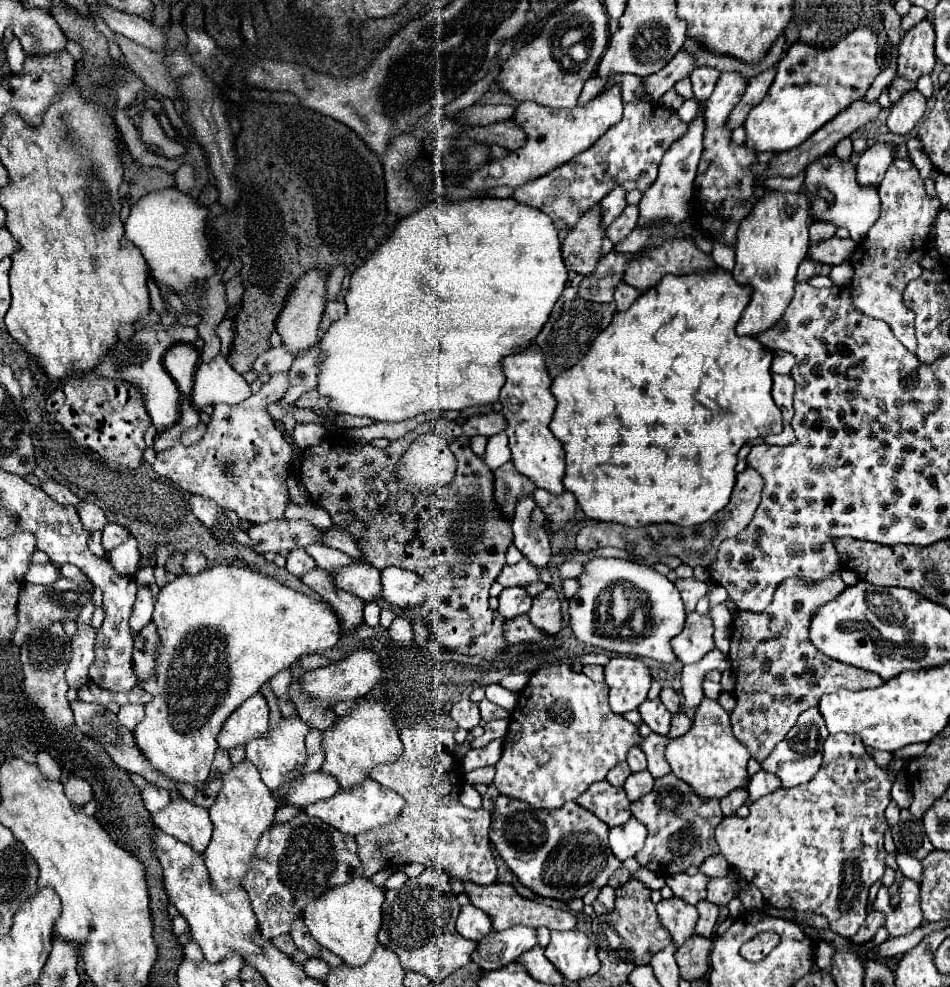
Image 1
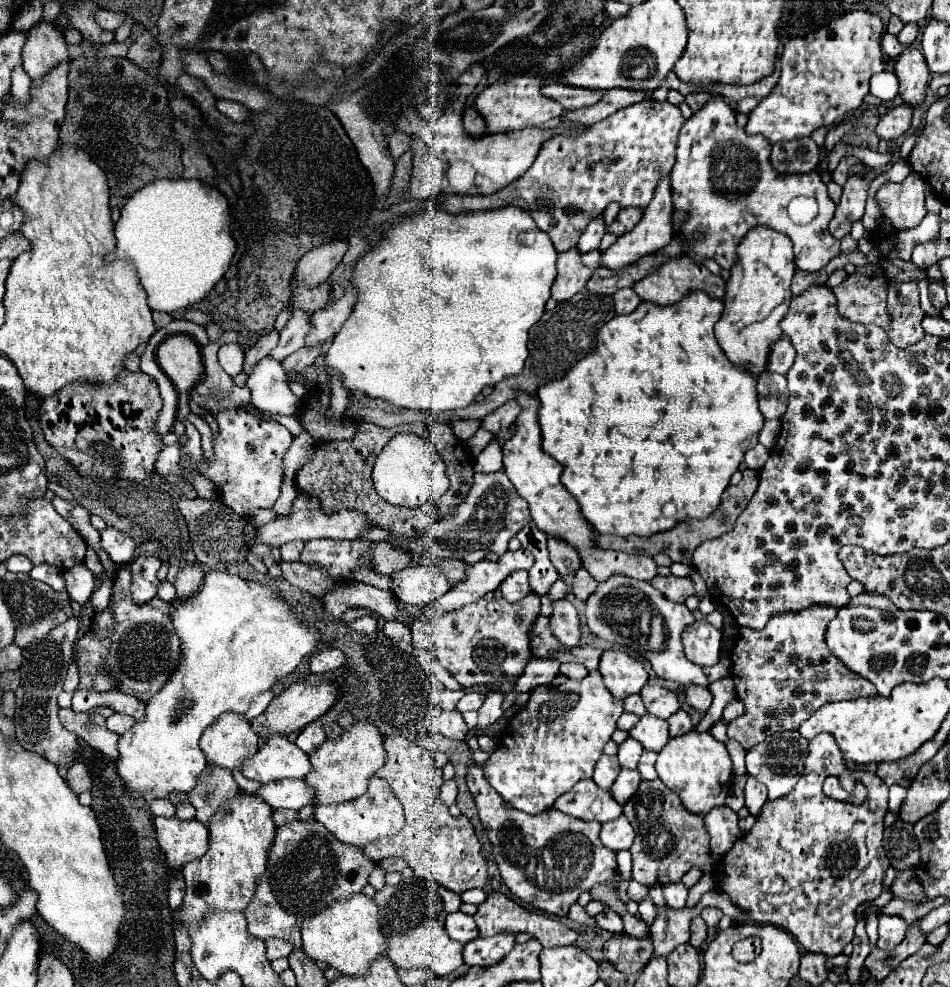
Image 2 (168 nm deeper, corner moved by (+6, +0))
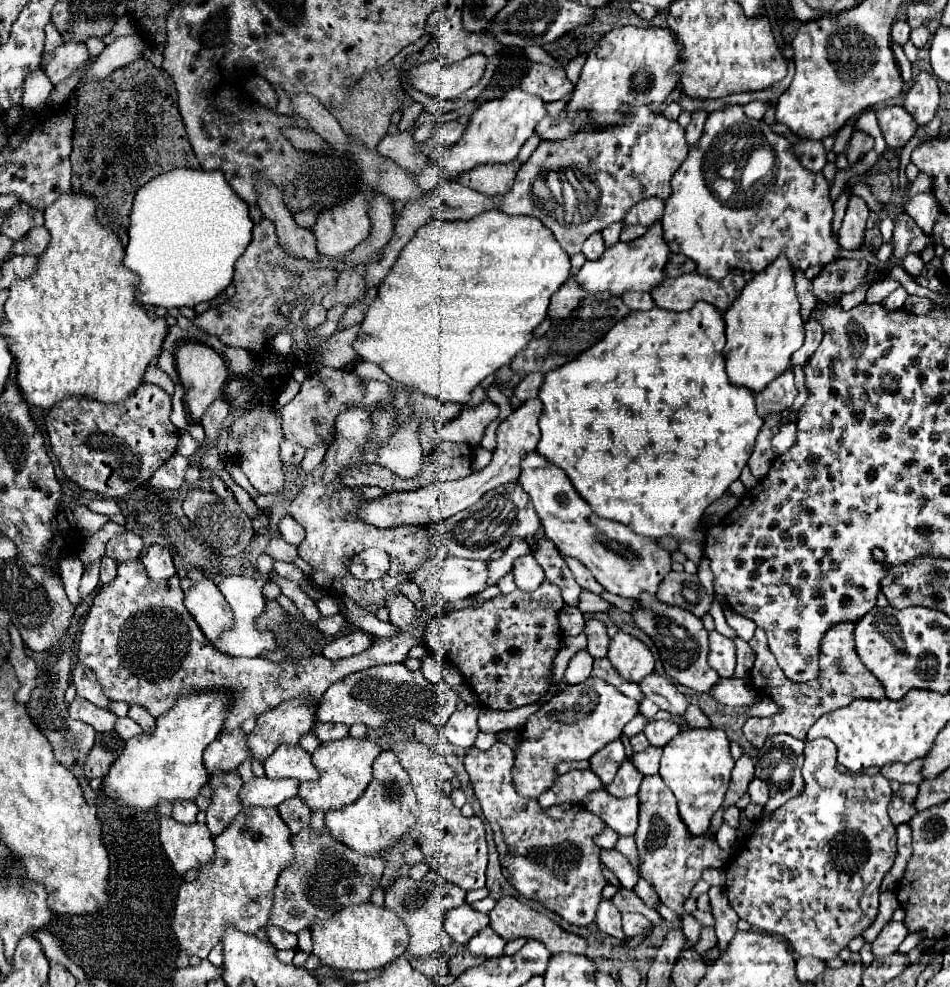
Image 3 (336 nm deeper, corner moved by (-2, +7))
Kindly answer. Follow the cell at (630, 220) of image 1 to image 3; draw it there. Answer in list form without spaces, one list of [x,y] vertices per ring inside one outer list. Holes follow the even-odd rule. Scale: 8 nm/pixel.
[[[645,198],[637,202],[631,210],[629,216],[625,218],[627,224],[641,224],[641,226],[651,226],[653,222],[661,220],[665,202],[661,198]]]

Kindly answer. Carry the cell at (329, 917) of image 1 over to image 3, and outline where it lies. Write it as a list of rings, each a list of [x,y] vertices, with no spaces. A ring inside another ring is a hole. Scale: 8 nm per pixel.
[[[357,904],[341,910],[329,922],[321,922],[311,926],[313,934],[313,952],[321,964],[335,970],[373,970],[387,966],[395,958],[399,958],[409,944],[409,932],[405,922],[397,918],[387,908],[379,908],[375,904]]]

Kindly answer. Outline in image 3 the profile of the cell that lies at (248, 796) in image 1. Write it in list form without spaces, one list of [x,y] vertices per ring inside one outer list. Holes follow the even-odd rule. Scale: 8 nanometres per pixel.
[[[243,808],[233,820],[233,826],[229,826],[225,834],[219,834],[215,838],[213,862],[201,868],[201,876],[197,878],[197,882],[182,882],[177,892],[171,928],[175,932],[179,948],[189,956],[195,954],[205,960],[211,948],[221,942],[227,926],[233,926],[245,934],[255,934],[257,930],[265,928],[269,924],[269,914],[273,906],[273,888],[279,874],[293,864],[293,858],[295,850],[291,846],[291,832],[287,824],[279,818],[277,808]]]

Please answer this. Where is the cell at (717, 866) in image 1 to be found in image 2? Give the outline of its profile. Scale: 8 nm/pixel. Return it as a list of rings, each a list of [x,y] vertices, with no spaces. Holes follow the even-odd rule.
[[[719,805],[713,807],[709,813],[705,813],[703,821],[705,821],[705,829],[711,835],[711,857],[719,859],[723,857],[723,853],[727,853],[733,843],[743,835],[741,829],[737,827],[737,813],[727,807],[727,805]]]

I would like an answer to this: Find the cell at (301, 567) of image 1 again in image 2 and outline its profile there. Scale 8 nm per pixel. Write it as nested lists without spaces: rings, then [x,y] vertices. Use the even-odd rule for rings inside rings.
[[[293,541],[289,545],[283,545],[281,547],[281,559],[287,561],[287,563],[295,563],[301,557],[301,549],[303,549],[301,541]]]

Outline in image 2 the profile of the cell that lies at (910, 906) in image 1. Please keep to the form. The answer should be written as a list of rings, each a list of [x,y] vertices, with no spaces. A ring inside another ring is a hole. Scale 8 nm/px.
[[[881,915],[879,917],[879,943],[883,951],[893,951],[905,939],[907,923],[899,915]]]

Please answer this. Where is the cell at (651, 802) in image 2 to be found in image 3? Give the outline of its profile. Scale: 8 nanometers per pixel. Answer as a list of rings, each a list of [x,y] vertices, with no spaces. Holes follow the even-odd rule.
[[[659,774],[645,776],[639,788],[639,826],[635,832],[637,852],[639,852],[639,872],[641,878],[651,882],[661,898],[661,902],[675,910],[685,912],[683,902],[689,898],[693,886],[701,880],[701,872],[707,868],[721,868],[723,866],[723,850],[717,846],[715,838],[707,834],[691,838],[677,814],[675,794],[665,786]]]

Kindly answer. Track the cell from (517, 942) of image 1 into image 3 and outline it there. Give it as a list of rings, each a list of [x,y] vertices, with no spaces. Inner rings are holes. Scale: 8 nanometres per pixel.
[[[491,926],[483,928],[481,932],[477,932],[477,934],[469,940],[469,944],[467,944],[467,948],[469,948],[473,954],[483,954],[483,956],[487,956],[487,958],[495,958],[497,954],[501,954],[503,946],[505,946],[505,940],[503,940],[497,932],[493,932]]]

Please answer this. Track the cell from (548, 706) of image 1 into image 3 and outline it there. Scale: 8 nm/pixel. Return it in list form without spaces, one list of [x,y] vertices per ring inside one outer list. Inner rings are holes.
[[[587,678],[587,682],[565,686],[565,692],[555,694],[537,714],[533,714],[523,732],[521,744],[517,748],[517,762],[513,770],[513,780],[519,794],[527,798],[537,798],[543,790],[553,784],[557,764],[563,760],[589,760],[597,750],[621,736],[623,726],[639,712],[639,704],[621,694],[615,686],[599,680]]]

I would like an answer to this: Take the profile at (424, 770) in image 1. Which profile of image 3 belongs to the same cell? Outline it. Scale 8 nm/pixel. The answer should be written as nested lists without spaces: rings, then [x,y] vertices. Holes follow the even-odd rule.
[[[401,742],[401,746],[395,746],[393,750],[401,762],[401,766],[411,774],[411,782],[413,788],[417,792],[419,802],[429,810],[423,818],[419,818],[419,822],[415,824],[415,828],[405,836],[417,836],[417,846],[423,850],[425,854],[425,864],[429,868],[445,876],[447,882],[467,890],[475,890],[475,888],[483,888],[485,886],[485,868],[487,868],[487,842],[485,842],[485,826],[481,818],[465,818],[453,804],[451,798],[447,798],[441,790],[443,782],[439,778],[439,770],[441,770],[441,760],[439,754],[421,742]],[[423,758],[433,758],[433,762],[421,762]]]

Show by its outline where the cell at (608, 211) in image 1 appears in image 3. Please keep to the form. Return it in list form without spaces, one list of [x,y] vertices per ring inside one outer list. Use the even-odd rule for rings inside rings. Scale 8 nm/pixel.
[[[593,234],[593,238],[585,240],[583,254],[585,254],[587,260],[597,260],[597,258],[603,256],[603,252],[605,252],[605,244],[603,244],[601,234]]]

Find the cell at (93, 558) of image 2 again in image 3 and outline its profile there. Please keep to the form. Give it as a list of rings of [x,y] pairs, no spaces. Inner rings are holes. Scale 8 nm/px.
[[[109,556],[101,558],[101,584],[109,584],[117,574],[117,562],[113,562]]]

